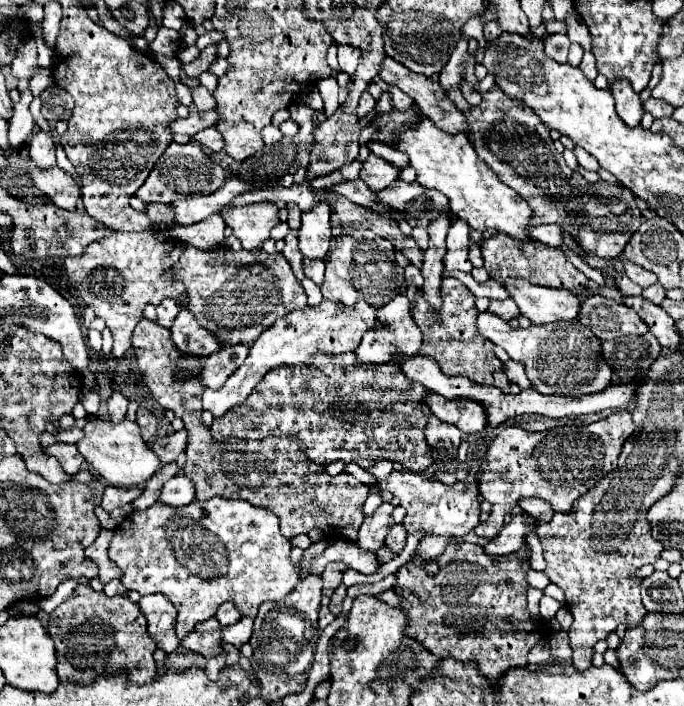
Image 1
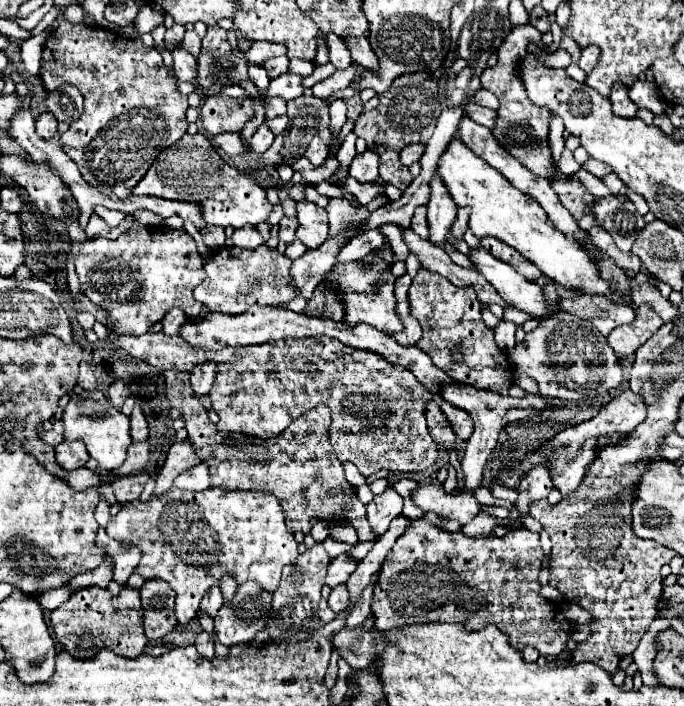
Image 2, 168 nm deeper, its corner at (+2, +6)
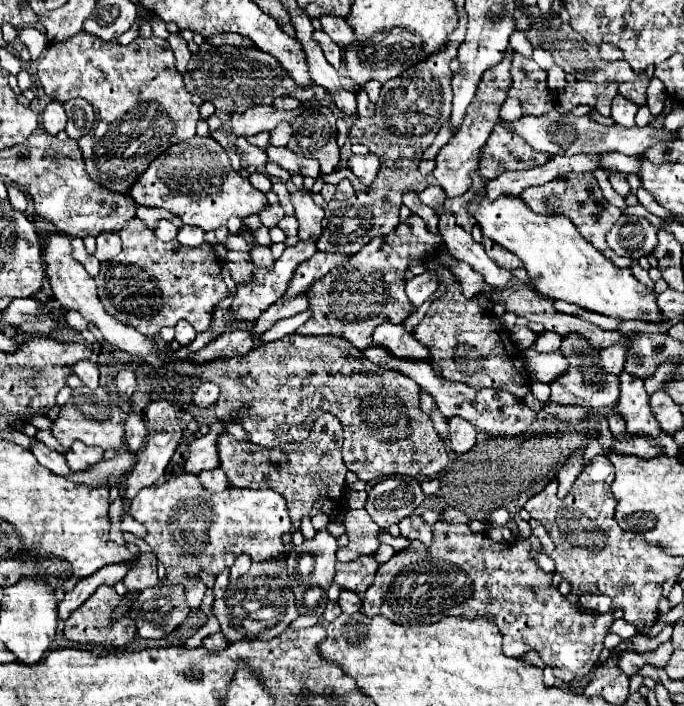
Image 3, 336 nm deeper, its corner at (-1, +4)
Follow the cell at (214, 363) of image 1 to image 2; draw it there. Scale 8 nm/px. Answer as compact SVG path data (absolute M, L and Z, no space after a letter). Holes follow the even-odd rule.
M199 365L191 375L191 387L197 395L209 395L209 389L217 377L217 365Z

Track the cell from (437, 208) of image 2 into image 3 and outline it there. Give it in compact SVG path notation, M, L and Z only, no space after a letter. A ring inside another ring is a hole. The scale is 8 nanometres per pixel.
M506 55L496 67L488 69L480 83L478 83L478 91L474 95L474 101L468 105L466 111L466 119L460 125L458 133L448 141L448 145L444 145L436 157L436 167L432 171L436 183L446 191L446 197L460 197L462 193L466 193L472 185L470 175L478 171L478 163L480 163L480 149L484 147L492 127L500 121L498 113L502 103L506 101L506 91L510 85L512 77L510 77L510 55Z

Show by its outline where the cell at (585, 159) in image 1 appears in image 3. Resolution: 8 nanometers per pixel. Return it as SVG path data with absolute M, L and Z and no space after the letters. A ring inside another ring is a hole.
M606 171L606 175L608 175L610 185L612 185L622 197L630 193L630 185L628 185L628 181L626 181L626 173L620 173L620 171Z

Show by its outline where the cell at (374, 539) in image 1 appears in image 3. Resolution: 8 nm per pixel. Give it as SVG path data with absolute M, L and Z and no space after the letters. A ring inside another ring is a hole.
M388 477L378 481L368 493L366 511L378 527L388 529L392 523L400 523L400 519L410 517L422 499L424 493L420 481L408 477Z

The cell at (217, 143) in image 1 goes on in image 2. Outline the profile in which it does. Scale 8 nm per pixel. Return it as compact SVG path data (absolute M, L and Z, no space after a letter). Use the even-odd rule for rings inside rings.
M221 133L221 135L215 135L211 137L211 143L217 147L217 149L223 149L227 155L243 155L247 151L247 145L245 141L241 139L239 133Z

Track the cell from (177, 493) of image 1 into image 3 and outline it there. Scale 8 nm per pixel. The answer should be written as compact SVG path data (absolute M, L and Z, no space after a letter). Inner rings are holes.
M218 467L218 469L212 469L212 471L202 471L198 475L202 487L206 487L208 491L216 493L216 491L224 491L228 487L228 481L226 481L226 475L224 471Z

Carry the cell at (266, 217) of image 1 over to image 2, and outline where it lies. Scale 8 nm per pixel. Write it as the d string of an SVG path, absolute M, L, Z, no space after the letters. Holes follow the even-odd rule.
M187 133L159 155L159 159L149 167L147 175L137 183L133 193L197 203L203 207L203 221L207 225L219 225L219 227L231 225L237 229L247 223L257 225L265 221L273 209L273 205L267 201L265 189L239 169L227 165L213 151L215 147L203 133L195 135Z

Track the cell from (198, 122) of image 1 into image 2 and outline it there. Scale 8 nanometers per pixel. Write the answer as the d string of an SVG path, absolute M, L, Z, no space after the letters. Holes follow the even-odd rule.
M225 95L207 97L201 105L201 123L209 135L239 133L255 115L253 99L231 99Z

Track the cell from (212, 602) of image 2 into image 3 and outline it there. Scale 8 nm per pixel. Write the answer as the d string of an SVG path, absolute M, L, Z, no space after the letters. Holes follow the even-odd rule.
M222 571L222 573L216 577L214 589L212 589L212 595L214 595L214 599L222 597L222 595L226 593L226 587L228 587L228 571Z

